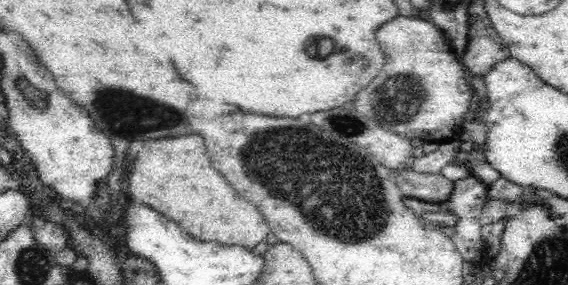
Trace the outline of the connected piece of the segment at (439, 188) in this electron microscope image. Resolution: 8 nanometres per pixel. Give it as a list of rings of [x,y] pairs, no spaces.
[[[410,169],[398,171],[396,184],[403,196],[432,203],[448,200],[453,191],[453,181],[440,173],[424,174]]]

